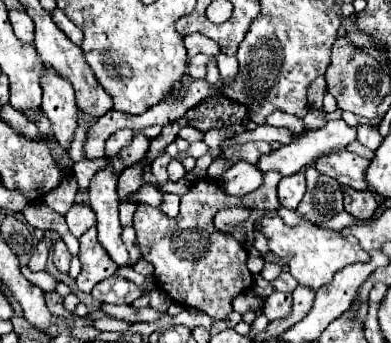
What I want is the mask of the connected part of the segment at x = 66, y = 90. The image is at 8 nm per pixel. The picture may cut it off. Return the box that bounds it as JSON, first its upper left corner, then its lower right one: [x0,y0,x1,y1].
[41,68,77,148]

